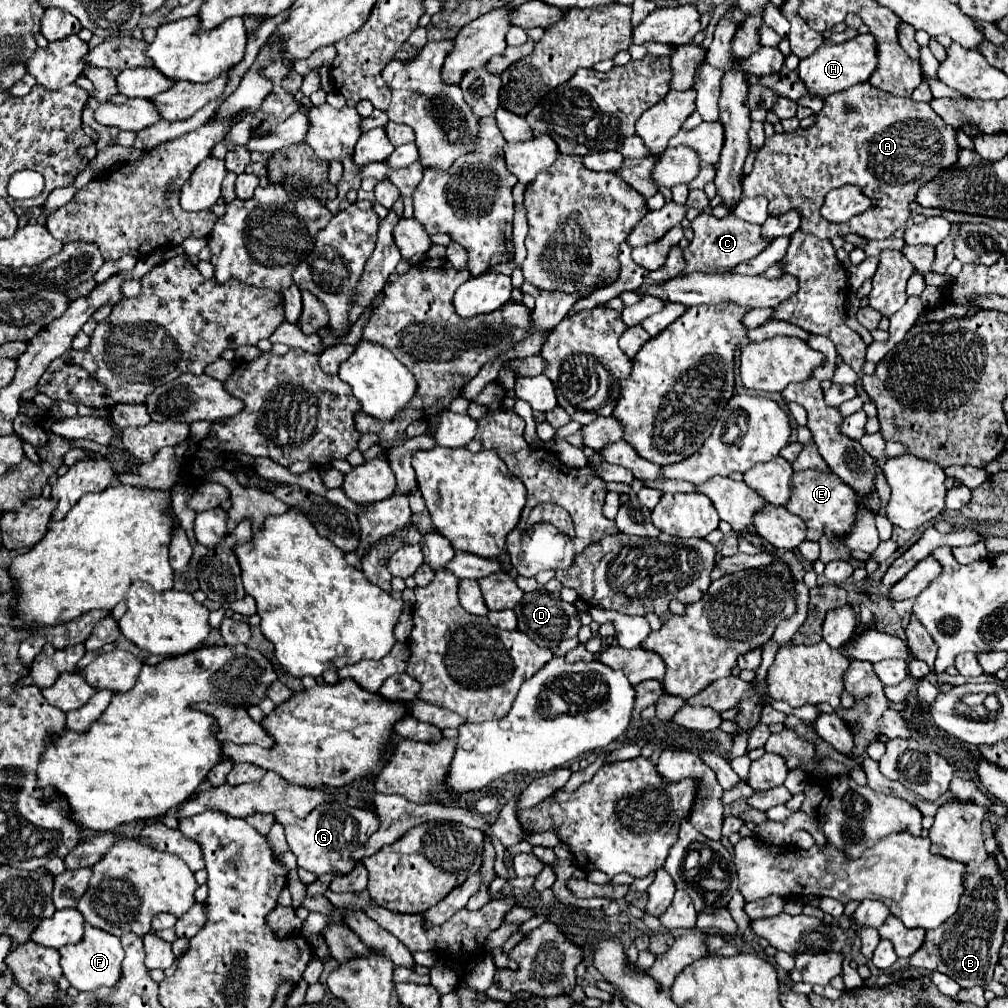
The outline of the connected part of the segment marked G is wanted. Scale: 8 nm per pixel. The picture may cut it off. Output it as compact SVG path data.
M328 801L320 807L316 807L308 817L298 819L290 811L276 811L274 813L276 823L284 827L284 835L288 841L290 851L298 859L298 867L320 875L326 873L350 873L354 863L350 859L350 853L356 847L362 847L368 841L368 835L372 835L380 823L378 817L370 809L358 809L358 807L348 807L344 801Z

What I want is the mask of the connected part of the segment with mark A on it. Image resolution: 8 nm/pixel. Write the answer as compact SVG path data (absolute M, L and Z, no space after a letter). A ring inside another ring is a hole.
M868 81L856 87L848 87L848 91L838 91L836 95L828 95L824 99L822 111L816 115L816 121L810 129L796 129L792 133L780 133L766 139L764 147L756 153L756 161L752 173L742 181L744 195L764 195L768 197L768 215L782 215L786 211L796 209L800 213L800 231L808 235L816 235L818 239L832 239L836 235L856 233L866 239L888 239L896 229L906 227L910 219L908 203L916 199L916 191L934 179L942 169L948 169L956 163L958 143L954 137L954 129L946 125L928 103L916 103L908 97L894 97L878 91ZM842 185L856 185L870 199L878 201L878 207L866 209L860 215L854 215L846 223L830 223L820 215L820 207L824 203L824 195Z

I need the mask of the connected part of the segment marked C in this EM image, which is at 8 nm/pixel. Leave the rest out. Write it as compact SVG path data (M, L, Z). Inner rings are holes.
M700 213L692 221L690 227L694 231L694 239L688 243L688 247L682 253L682 257L686 261L686 267L682 269L680 275L688 275L692 271L730 273L736 265L754 259L760 251L764 251L768 247L768 243L760 235L760 225L744 223L742 219L734 217L732 213L728 217L724 217L724 219L716 219L710 213Z

